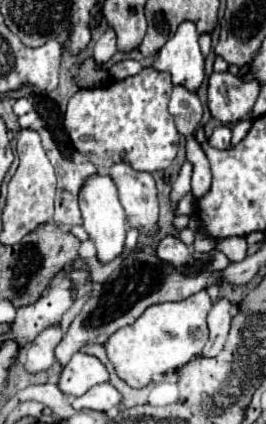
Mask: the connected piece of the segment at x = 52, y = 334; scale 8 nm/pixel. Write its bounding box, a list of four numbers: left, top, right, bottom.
[25,326,63,374]

